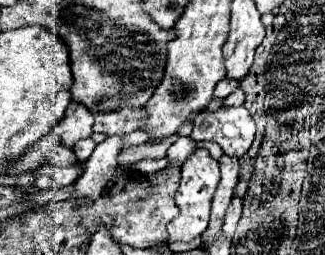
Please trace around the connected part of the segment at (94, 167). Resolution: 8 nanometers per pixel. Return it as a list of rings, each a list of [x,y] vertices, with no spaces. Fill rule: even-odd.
[[[108,137],[104,143],[100,143],[92,157],[86,161],[86,169],[82,179],[78,179],[78,191],[74,191],[74,199],[80,199],[82,195],[100,195],[106,187],[106,183],[112,179],[116,171],[116,155],[124,147],[124,137]]]

